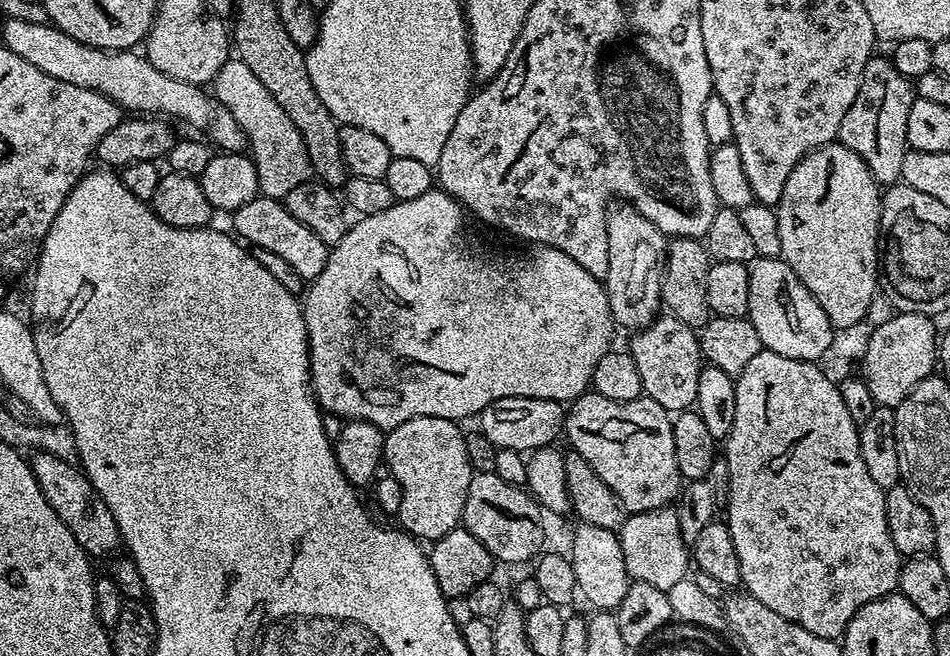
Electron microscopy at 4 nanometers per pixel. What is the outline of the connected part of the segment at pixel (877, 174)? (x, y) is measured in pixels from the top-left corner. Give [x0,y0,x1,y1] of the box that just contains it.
[838,55,914,186]

